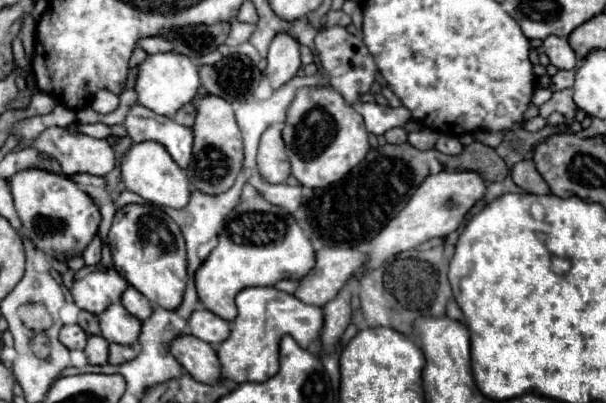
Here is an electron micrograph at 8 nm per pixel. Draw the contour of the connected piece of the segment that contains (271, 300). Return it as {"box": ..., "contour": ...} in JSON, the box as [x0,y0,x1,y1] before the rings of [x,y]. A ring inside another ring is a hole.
{"box":[217,287,323,381],"contour":[[[247,287],[237,293],[237,317],[231,321],[231,335],[217,345],[217,357],[223,377],[239,381],[267,381],[275,369],[279,369],[279,337],[291,333],[299,345],[309,347],[321,333],[323,309],[315,305],[303,305],[295,295],[277,291],[273,287]]]}

